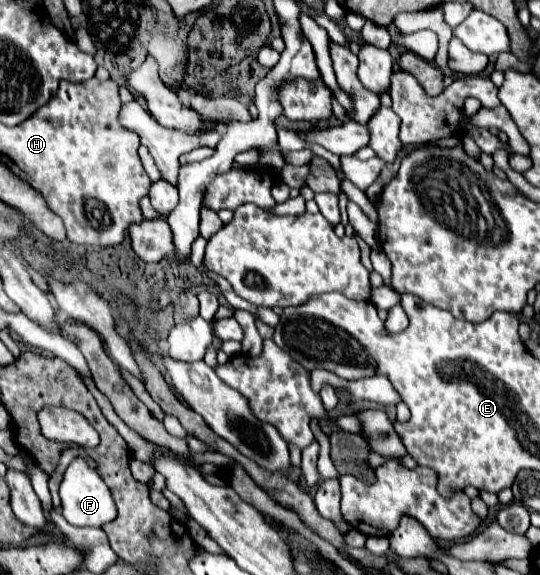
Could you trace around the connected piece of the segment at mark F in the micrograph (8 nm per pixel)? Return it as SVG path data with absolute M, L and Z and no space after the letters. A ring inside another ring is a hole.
M81 458L71 462L71 466L67 468L63 482L61 482L61 506L63 506L63 516L71 526L93 526L93 528L101 528L103 524L111 522L117 516L117 508L115 502L111 498L111 492L107 488L107 484L101 480L101 476L97 474L97 470L89 468L89 464Z

